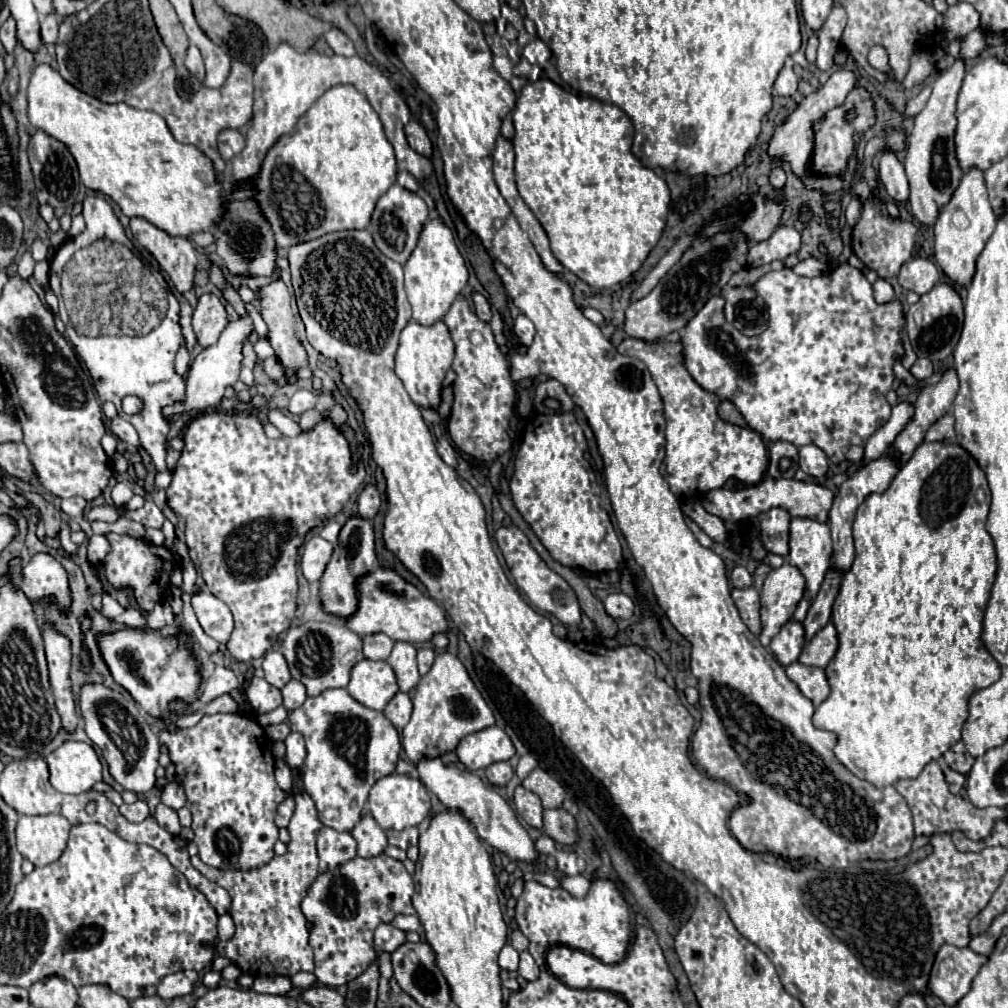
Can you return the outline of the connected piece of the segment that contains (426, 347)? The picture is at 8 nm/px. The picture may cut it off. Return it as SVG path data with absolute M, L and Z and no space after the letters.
M409 321L409 325L401 333L399 349L395 355L395 373L403 381L407 393L411 399L425 409L439 409L441 405L441 391L443 391L443 379L453 363L455 347L451 341L451 335L445 327L445 323L435 323L431 327L423 327L415 321Z

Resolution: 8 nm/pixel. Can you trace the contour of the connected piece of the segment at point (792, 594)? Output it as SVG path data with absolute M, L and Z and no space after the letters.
M783 563L779 569L771 569L761 589L761 623L763 631L759 641L767 645L785 621L791 619L797 603L803 599L805 577L801 571L789 563Z

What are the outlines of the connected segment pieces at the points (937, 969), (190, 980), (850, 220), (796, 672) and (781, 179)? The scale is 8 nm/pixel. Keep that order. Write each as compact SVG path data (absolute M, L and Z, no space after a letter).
M943 945L931 971L929 989L945 1005L953 1005L969 993L971 981L983 963L987 963L987 957L971 951L969 947L959 949L953 945Z
M179 971L179 973L167 975L165 979L161 979L157 995L163 997L163 999L183 997L183 995L191 993L191 987L195 985L197 979L199 979L197 971Z
M853 197L847 211L845 211L845 217L847 217L847 225L853 227L857 221L859 221L859 215L861 215L861 205L859 205L859 199Z
M795 661L785 667L785 673L791 681L797 683L801 693L813 701L813 705L821 705L829 695L829 681L821 667L805 667L803 663Z
M773 167L771 169L771 175L769 175L769 183L773 189L783 189L787 177L785 177L785 171L781 167Z

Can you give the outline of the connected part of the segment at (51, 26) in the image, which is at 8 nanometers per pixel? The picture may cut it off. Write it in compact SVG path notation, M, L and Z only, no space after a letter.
M49 13L47 17L43 17L41 21L41 37L43 37L43 43L49 45L49 43L55 43L57 41L57 19L53 13Z

